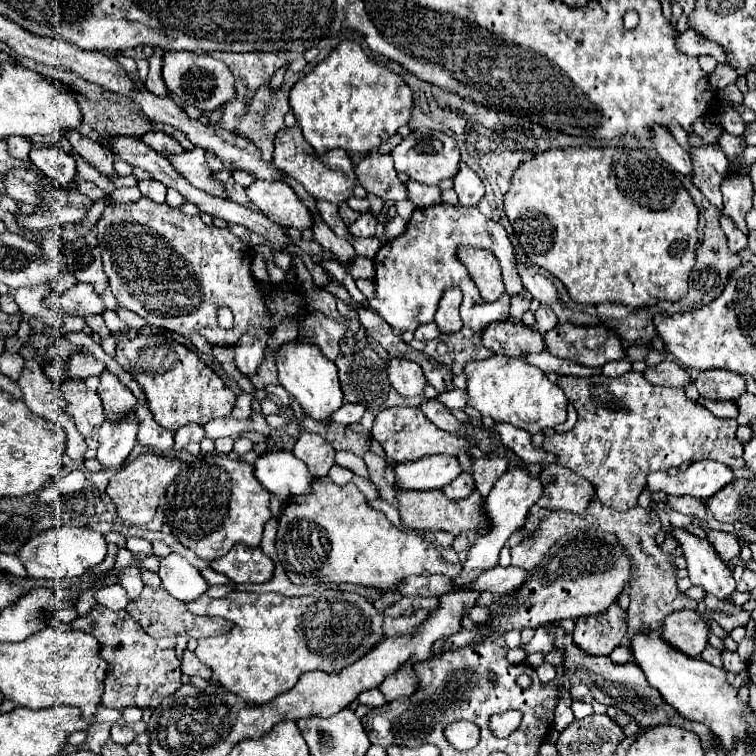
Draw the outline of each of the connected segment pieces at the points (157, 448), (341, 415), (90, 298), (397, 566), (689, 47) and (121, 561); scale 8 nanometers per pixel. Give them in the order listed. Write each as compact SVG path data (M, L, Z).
M139 404L135 408L135 418L139 424L139 434L137 434L137 442L157 454L165 454L173 450L173 434L163 430L153 418L151 412L147 410L145 404Z
M343 404L331 418L333 422L337 424L343 424L343 426L349 426L349 424L355 424L361 420L361 416L365 414L365 406L363 404Z
M77 282L73 288L69 288L61 298L55 298L51 292L43 296L45 306L49 308L61 308L69 316L91 316L91 314L101 314L105 310L101 298L91 290L91 286Z
M329 476L311 482L311 494L293 496L281 518L275 540L279 562L293 584L359 584L393 588L409 576L445 574L457 578L461 564L447 564L427 538L399 532L383 512L371 508L361 490L349 482L337 486Z
M687 28L685 32L679 34L677 38L677 46L681 52L689 54L689 56L701 56L701 54L709 54L713 56L719 64L729 64L729 56L725 52L723 46L719 46L717 42L703 38L701 34L697 34L697 30Z
M123 548L123 550L119 550L119 554L117 554L117 560L115 560L115 566L117 566L117 570L123 570L123 568L127 568L127 566L133 566L133 562L137 564L137 556L133 556L133 552L129 550L129 548Z

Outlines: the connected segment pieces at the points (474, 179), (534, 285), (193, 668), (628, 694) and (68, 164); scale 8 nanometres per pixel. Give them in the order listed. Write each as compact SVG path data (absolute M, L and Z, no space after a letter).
M463 162L459 164L459 172L453 178L453 182L455 182L455 192L459 196L461 206L477 206L477 202L485 194L485 188L483 188L483 182L479 180L479 176Z
M519 264L519 274L521 274L521 280L523 280L525 288L527 288L527 290L531 292L531 296L533 296L535 300L539 300L543 306L551 306L551 304L555 304L555 302L561 302L555 284L553 284L549 278L541 276L539 272L535 272L535 270L531 270L531 268L523 266L523 264Z
M185 650L181 656L181 670L187 676L201 676L201 678L211 678L211 668L201 664L199 658L195 656L195 652Z
M549 626L549 632L557 636L555 640L555 648L563 648L565 650L565 668L569 672L573 672L583 684L587 684L595 696L597 702L605 704L605 706L617 706L621 708L623 712L627 712L639 726L643 728L653 728L653 726L659 726L659 724L685 724L685 728L691 728L695 730L699 736L701 736L701 742L703 742L703 748L705 752L709 750L719 750L719 744L715 742L715 736L701 724L691 724L691 722L683 722L683 718L679 716L679 712L669 706L661 694L647 684L645 676L643 676L643 670L639 670L639 666L635 662L627 662L627 664L615 664L611 662L609 656L591 656L591 654L583 654L583 650L579 650L575 644L573 644L573 638L569 634L565 634L561 628L557 626Z
M61 148L31 150L29 160L63 190L69 190L71 182L77 176L75 158L71 154L67 154L67 152L63 152Z

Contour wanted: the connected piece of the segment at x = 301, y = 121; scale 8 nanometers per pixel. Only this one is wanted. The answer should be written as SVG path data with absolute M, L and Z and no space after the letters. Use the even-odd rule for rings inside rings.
M343 40L291 88L289 104L305 140L319 154L333 148L371 152L409 122L413 92L401 76L393 74L385 64L371 60L359 44Z

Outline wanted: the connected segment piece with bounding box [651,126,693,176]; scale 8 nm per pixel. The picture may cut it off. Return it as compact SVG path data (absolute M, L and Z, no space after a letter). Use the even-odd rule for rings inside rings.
M655 126L655 134L651 138L653 148L659 152L659 156L679 174L683 176L693 176L693 162L691 162L691 154L687 150L683 150L673 136L667 134L667 130L659 130L659 126Z

